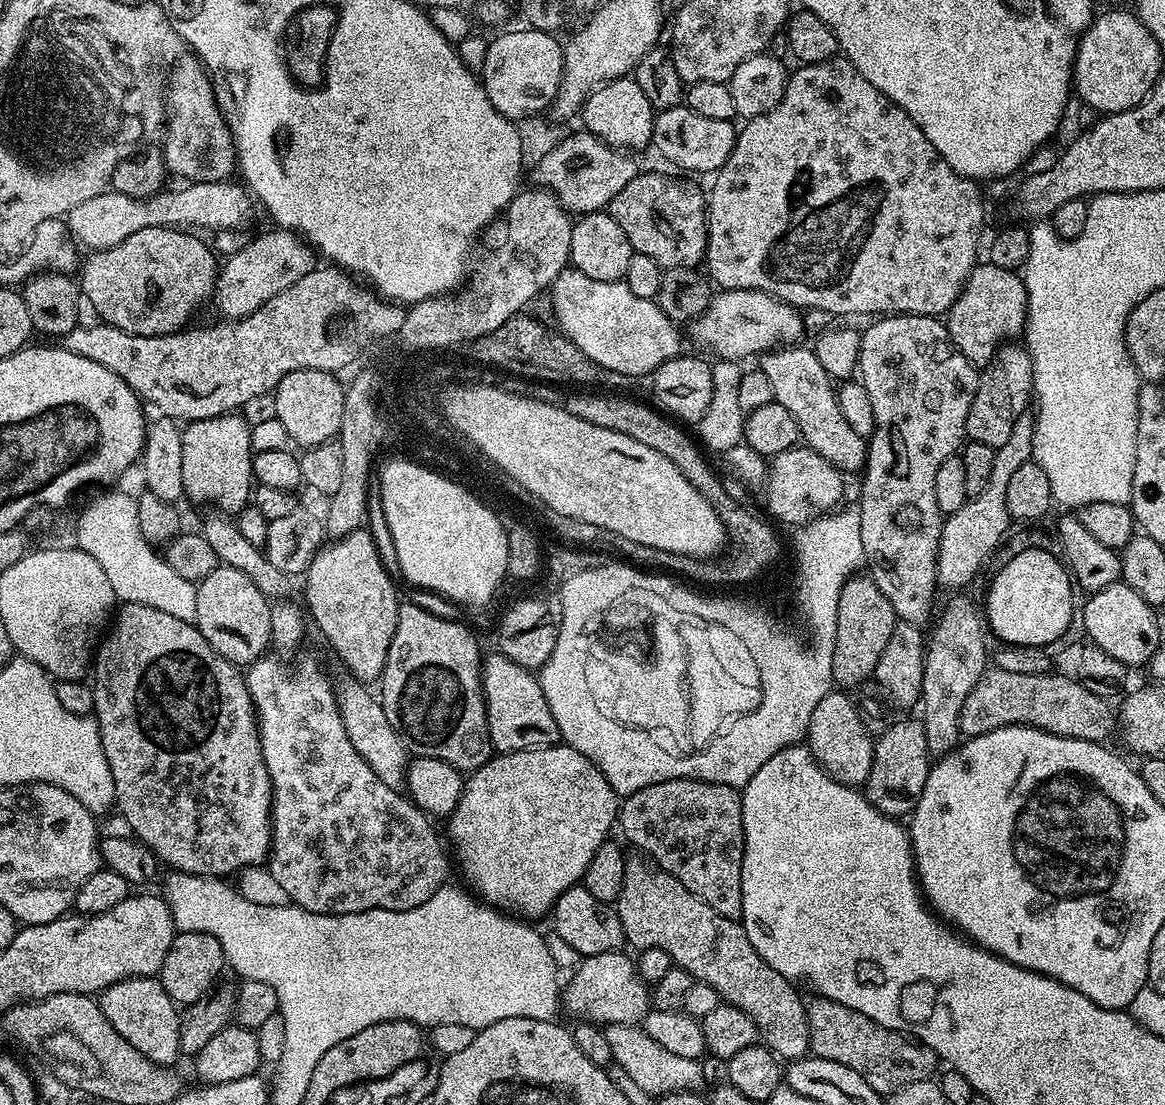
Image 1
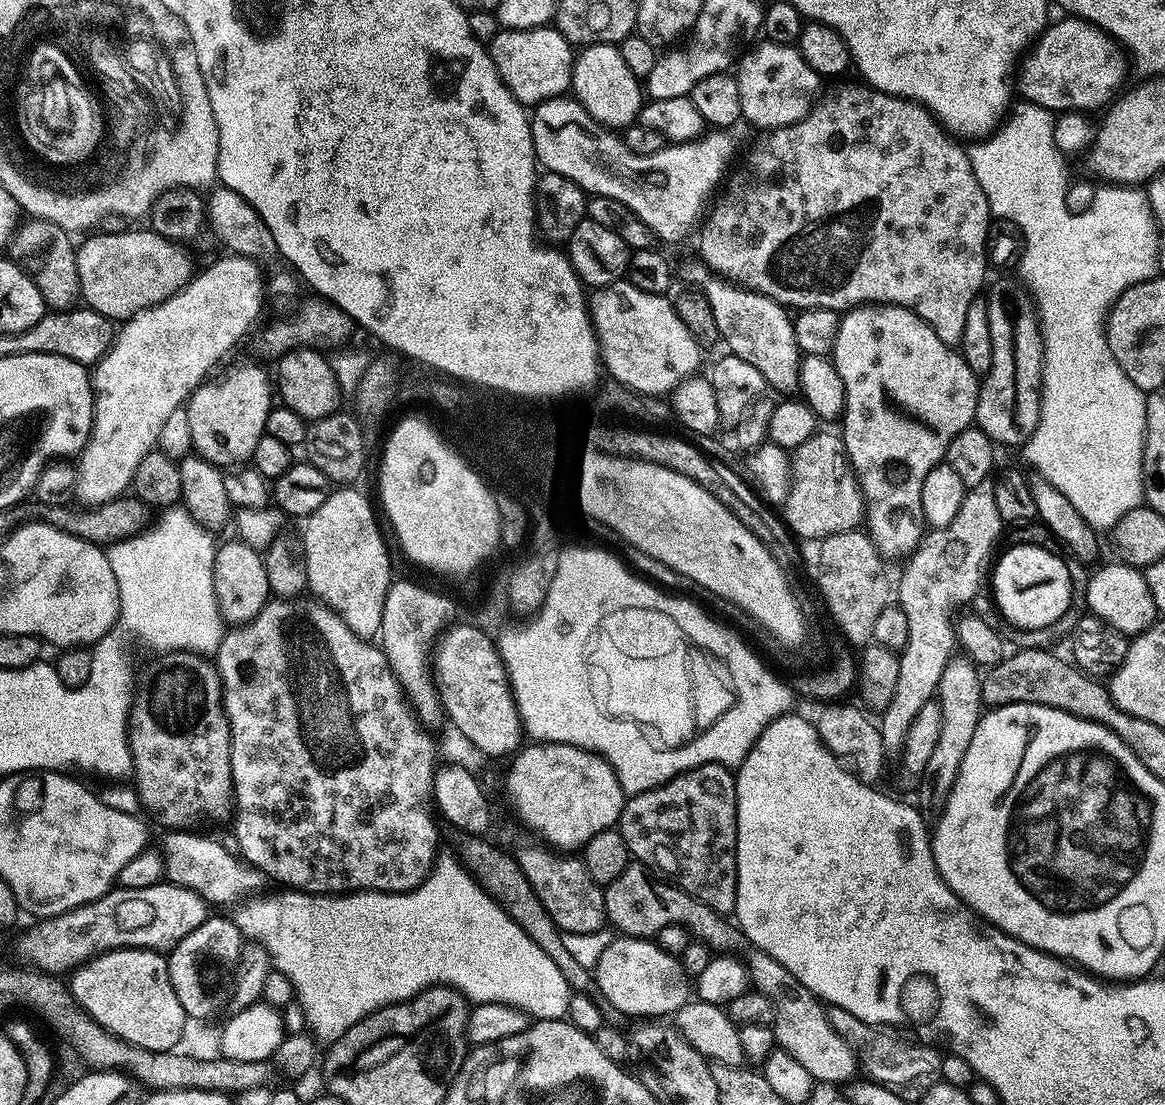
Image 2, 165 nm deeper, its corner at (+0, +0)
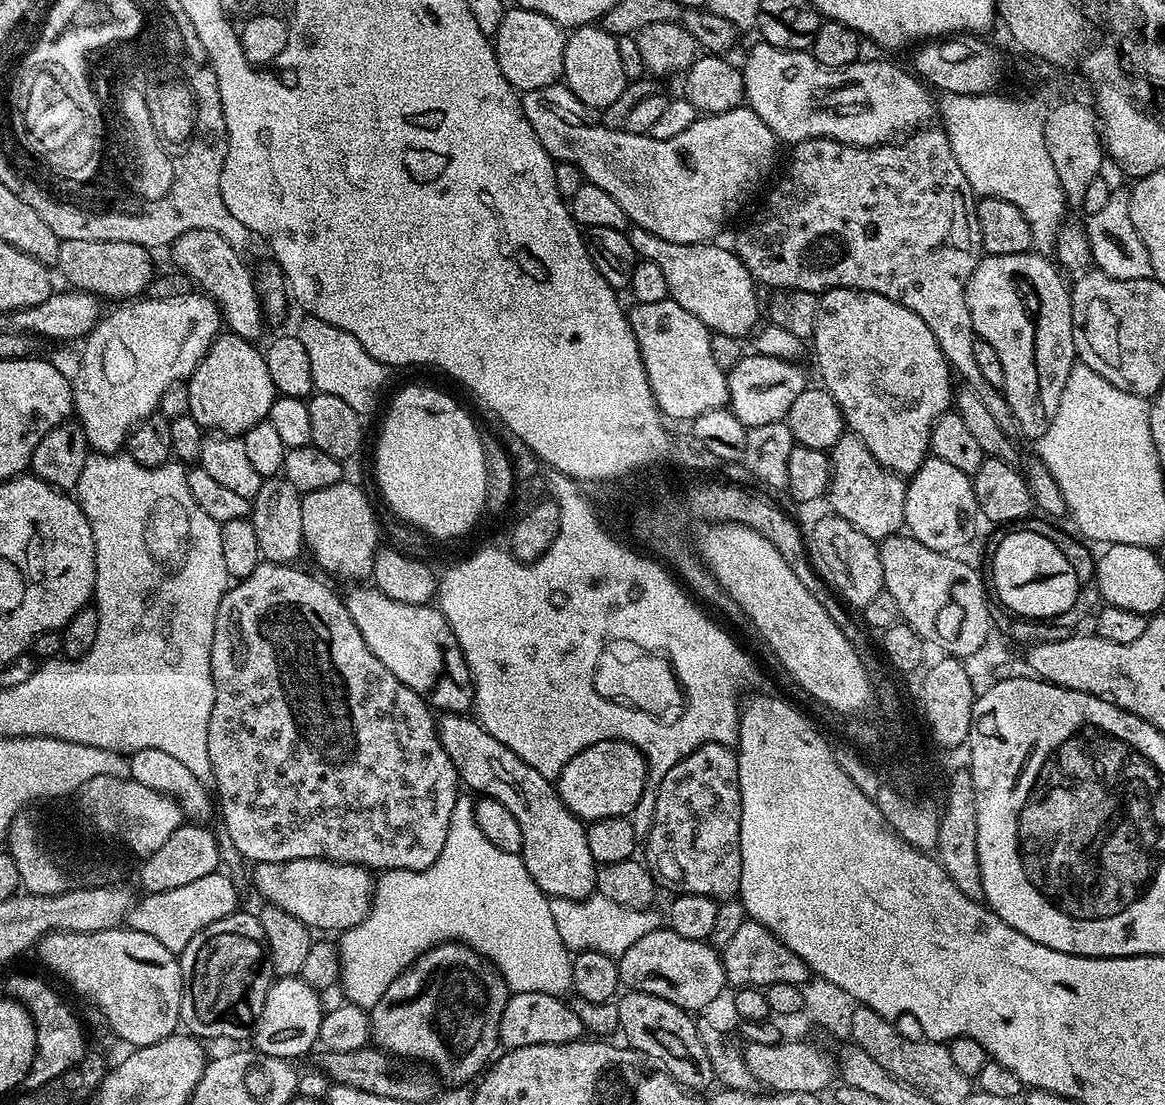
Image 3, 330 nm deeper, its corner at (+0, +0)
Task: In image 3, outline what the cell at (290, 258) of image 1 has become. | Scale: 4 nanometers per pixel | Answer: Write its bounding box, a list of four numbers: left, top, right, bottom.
[74,290,222,454]

